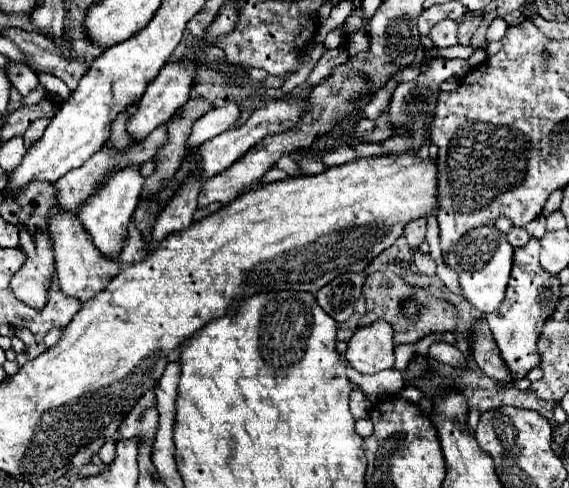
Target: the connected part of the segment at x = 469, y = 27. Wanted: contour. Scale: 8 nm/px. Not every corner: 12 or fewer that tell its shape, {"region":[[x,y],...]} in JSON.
{"region":[[468,17],[458,27],[458,45],[468,45],[482,17]]}

